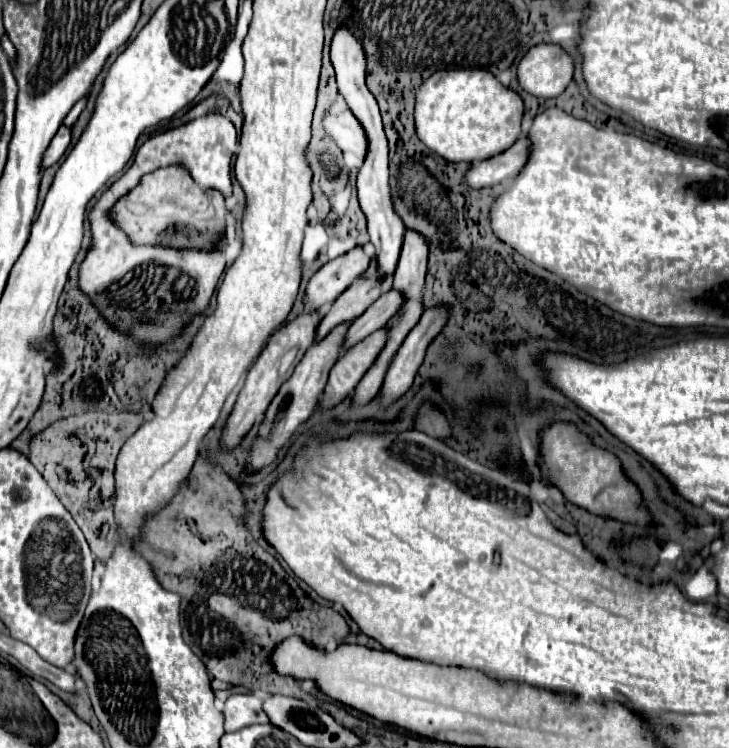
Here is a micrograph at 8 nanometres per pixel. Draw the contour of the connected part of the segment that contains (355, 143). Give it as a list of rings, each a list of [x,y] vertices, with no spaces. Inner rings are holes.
[[[344,111],[336,117],[326,115],[324,129],[332,137],[332,141],[342,149],[342,153],[364,161],[364,155],[368,151],[368,137],[364,135],[364,129],[360,127],[360,121],[352,115],[352,111]]]

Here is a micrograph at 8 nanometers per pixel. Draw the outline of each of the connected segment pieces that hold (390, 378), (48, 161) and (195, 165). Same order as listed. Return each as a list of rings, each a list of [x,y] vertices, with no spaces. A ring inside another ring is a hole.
[[[434,305],[424,309],[418,325],[408,333],[396,359],[390,363],[384,385],[382,385],[382,401],[388,405],[392,399],[406,393],[414,381],[414,375],[424,361],[426,349],[430,341],[444,329],[450,319],[448,305]]]
[[[60,125],[58,133],[52,137],[52,143],[48,145],[48,151],[44,151],[44,159],[42,159],[40,171],[44,171],[46,167],[54,165],[54,163],[66,153],[66,149],[68,149],[68,145],[70,145],[70,135],[72,135],[70,129],[68,129],[66,125]]]
[[[206,113],[198,119],[192,119],[176,129],[168,129],[164,133],[158,133],[150,139],[146,139],[132,161],[132,187],[138,185],[140,177],[156,171],[160,167],[168,167],[174,163],[184,163],[190,169],[190,175],[200,187],[206,189],[218,189],[226,197],[232,195],[230,185],[230,161],[236,151],[236,129],[232,121],[220,113]],[[186,149],[186,151],[184,151]]]

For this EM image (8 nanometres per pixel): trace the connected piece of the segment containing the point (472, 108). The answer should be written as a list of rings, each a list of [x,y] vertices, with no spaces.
[[[486,69],[438,71],[416,93],[416,133],[446,161],[484,161],[512,147],[522,133],[524,103]]]

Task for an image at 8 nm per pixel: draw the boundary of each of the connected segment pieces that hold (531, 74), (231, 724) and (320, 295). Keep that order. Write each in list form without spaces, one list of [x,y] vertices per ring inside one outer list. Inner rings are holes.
[[[538,43],[518,65],[520,87],[536,97],[550,99],[564,93],[572,83],[574,59],[560,45]]]
[[[252,693],[246,695],[230,695],[224,703],[222,713],[226,715],[226,731],[238,731],[248,725],[256,723],[268,723],[268,715],[262,709],[262,699],[258,699]]]
[[[362,245],[346,251],[344,255],[322,265],[310,279],[306,289],[306,303],[312,309],[324,309],[334,301],[354,279],[358,279],[370,265],[370,257]]]

